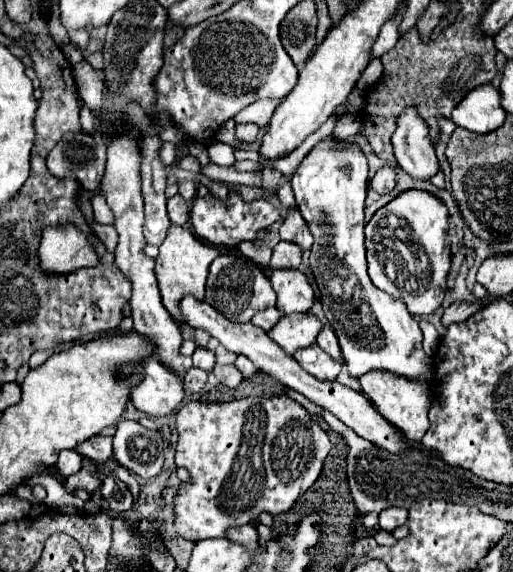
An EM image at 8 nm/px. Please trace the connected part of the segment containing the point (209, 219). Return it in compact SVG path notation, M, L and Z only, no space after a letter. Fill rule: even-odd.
M229 191L229 201L225 205L221 205L221 201L217 201L211 195L207 195L205 199L195 199L191 203L191 225L195 233L213 245L237 245L245 239L253 241L257 237L257 231L267 229L277 219L281 219L281 215L267 199L245 203L233 191Z

